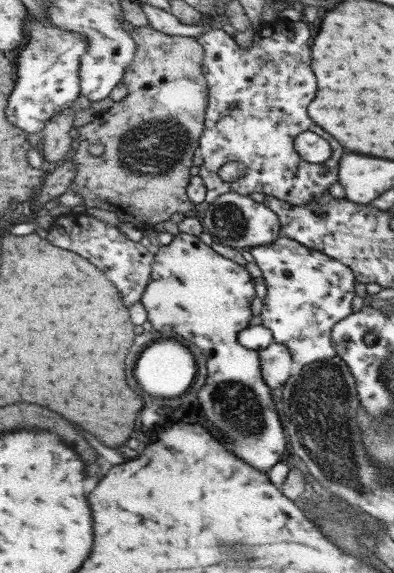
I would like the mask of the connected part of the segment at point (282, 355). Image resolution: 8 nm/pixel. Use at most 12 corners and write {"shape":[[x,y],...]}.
{"shape":[[273,343],[260,351],[272,389],[291,377],[293,354]]}

